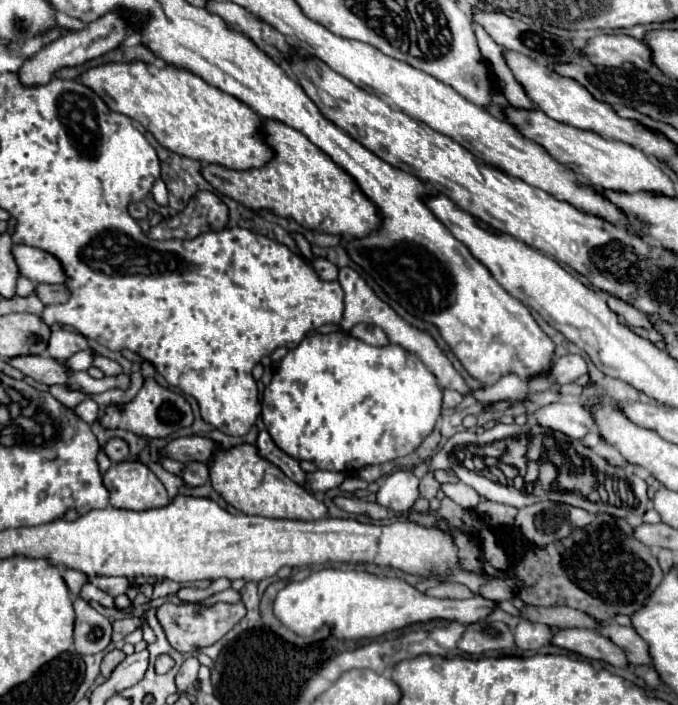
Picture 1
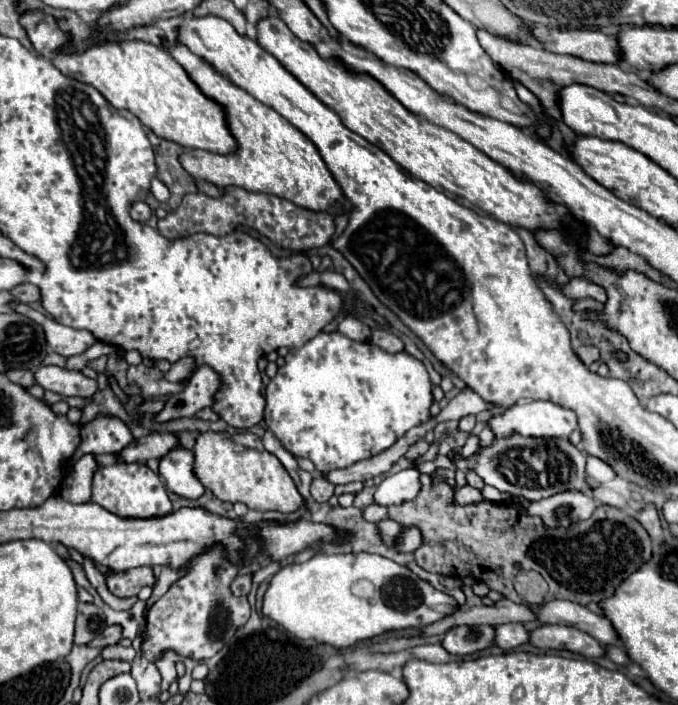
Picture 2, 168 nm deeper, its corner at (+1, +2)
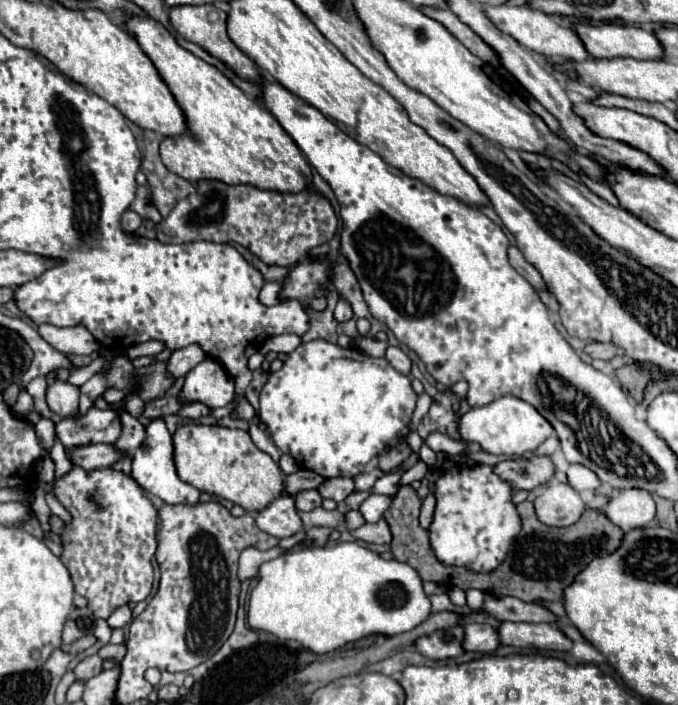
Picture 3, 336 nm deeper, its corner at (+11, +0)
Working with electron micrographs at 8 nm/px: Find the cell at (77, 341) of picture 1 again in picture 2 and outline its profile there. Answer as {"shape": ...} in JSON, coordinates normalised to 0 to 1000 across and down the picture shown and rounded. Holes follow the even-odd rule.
{"shape":[[[22,426],[19,437],[22,437],[25,443],[31,443],[31,445],[37,445],[40,451],[52,454],[55,460],[60,460],[63,468],[66,468],[69,485],[75,488],[75,494],[78,494],[84,502],[96,505],[96,508],[122,502],[128,494],[134,494],[134,491],[143,485],[143,479],[140,479],[134,471],[128,471],[128,468],[114,468],[114,465],[105,465],[105,462],[93,462],[93,460],[81,457],[78,451],[72,451],[72,448],[66,448],[66,445],[60,445],[60,443],[52,443],[52,440],[43,437],[40,431],[31,431],[31,428]]]}

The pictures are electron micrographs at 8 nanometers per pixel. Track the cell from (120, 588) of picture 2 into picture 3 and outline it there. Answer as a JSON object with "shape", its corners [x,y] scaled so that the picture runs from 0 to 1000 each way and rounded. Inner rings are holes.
{"shape":[[[108,661],[96,675],[81,678],[78,684],[66,687],[69,698],[75,698],[108,732],[108,740],[96,746],[93,763],[93,786],[90,797],[99,803],[111,840],[131,851],[131,865],[143,877],[161,877],[161,871],[181,857],[208,854],[223,843],[226,828],[226,803],[223,791],[232,780],[232,743],[235,729],[226,718],[223,706],[214,695],[199,684],[196,675],[173,670],[167,664],[146,664],[146,667],[122,667]]]}

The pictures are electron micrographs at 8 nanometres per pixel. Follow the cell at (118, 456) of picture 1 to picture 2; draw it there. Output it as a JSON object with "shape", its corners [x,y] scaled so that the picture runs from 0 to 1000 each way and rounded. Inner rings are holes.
{"shape":[[[146,587],[117,607],[119,627],[108,647],[99,652],[102,661],[108,661],[125,644],[170,644],[196,627],[190,604],[173,590]]]}

